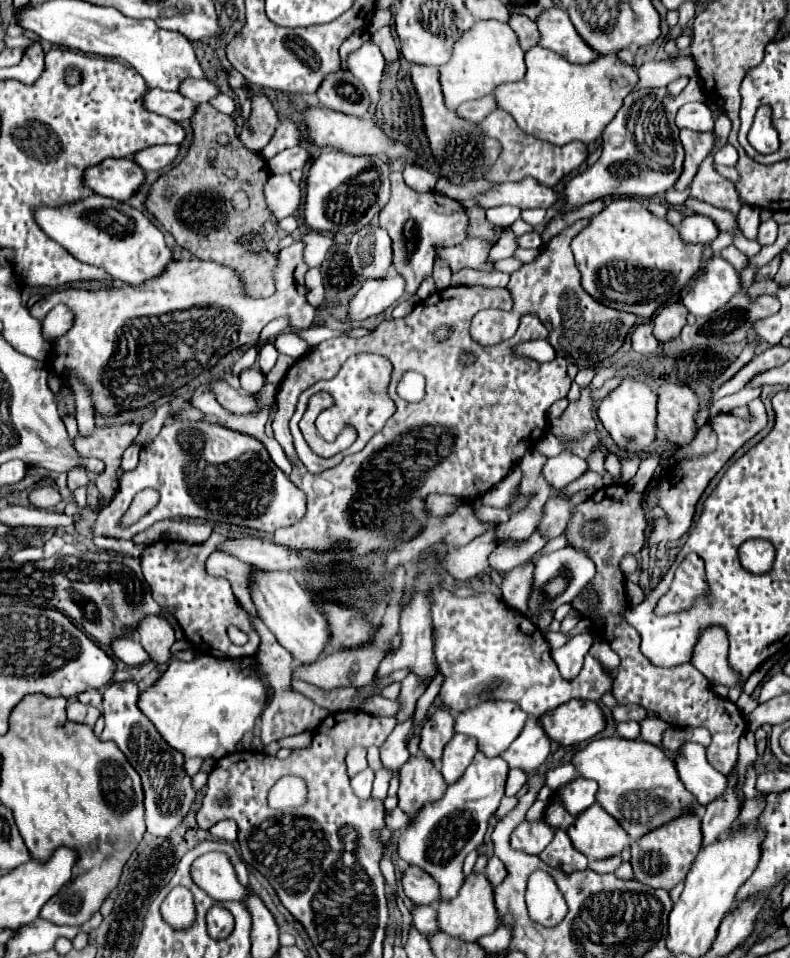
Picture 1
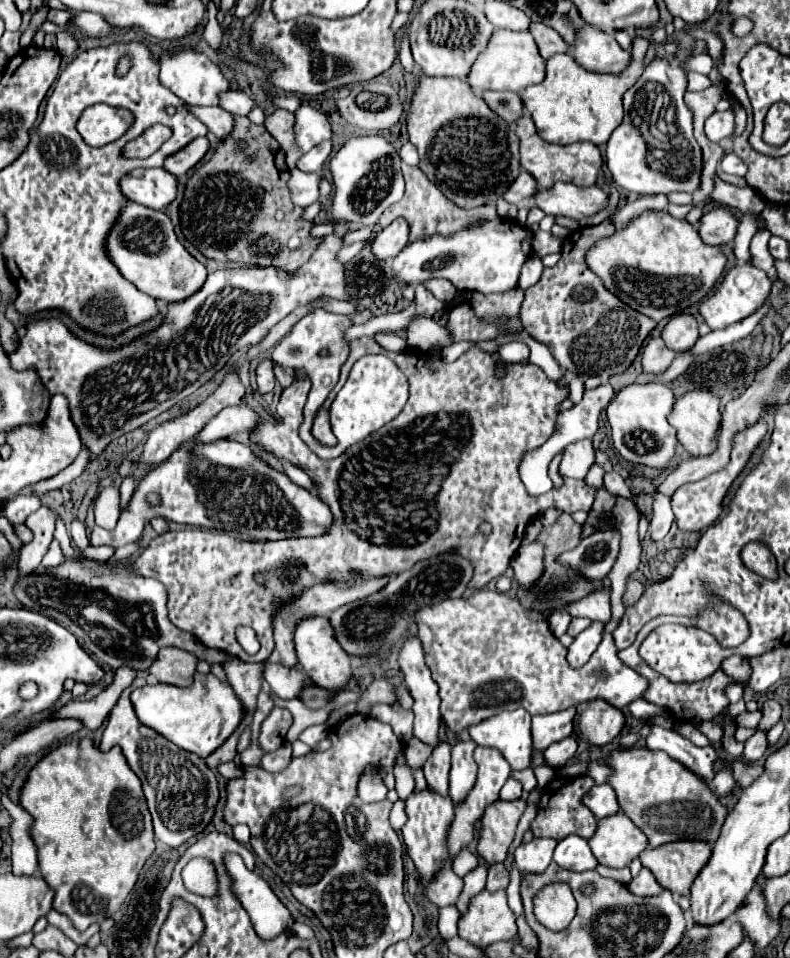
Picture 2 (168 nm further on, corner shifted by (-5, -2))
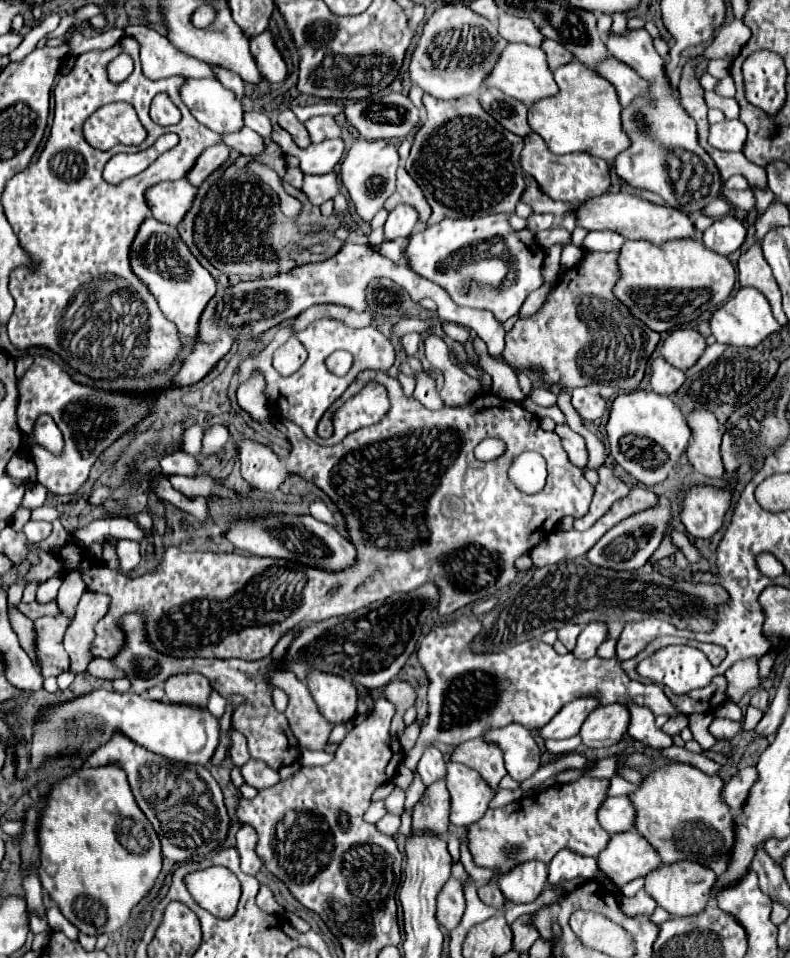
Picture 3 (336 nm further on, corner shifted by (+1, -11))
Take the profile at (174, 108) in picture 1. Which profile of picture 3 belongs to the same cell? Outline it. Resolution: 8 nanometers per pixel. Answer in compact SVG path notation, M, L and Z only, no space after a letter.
M243 127L235 133L223 135L223 143L227 143L227 147L239 151L241 155L257 157L263 153L263 137L251 129L247 129L247 127Z

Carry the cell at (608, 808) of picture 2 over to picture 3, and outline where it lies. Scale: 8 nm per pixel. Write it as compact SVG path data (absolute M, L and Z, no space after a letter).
M607 797L599 807L597 819L607 833L621 833L633 827L635 811L627 797Z

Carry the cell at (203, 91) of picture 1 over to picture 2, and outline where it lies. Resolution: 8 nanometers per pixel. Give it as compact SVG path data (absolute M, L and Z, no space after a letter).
M229 90L229 92L221 94L221 108L229 110L233 114L247 116L255 108L255 102L241 90Z

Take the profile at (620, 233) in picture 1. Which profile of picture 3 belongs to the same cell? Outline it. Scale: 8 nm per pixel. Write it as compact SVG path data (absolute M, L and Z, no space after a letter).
M673 239L667 243L625 241L619 257L619 279L613 287L617 299L649 329L663 333L719 307L733 291L735 269L727 257L709 251L701 239Z

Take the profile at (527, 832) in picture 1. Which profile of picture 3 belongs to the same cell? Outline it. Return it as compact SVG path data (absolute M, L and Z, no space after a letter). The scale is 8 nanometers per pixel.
M527 861L499 877L503 895L513 903L529 903L539 897L547 883L547 865L543 861Z

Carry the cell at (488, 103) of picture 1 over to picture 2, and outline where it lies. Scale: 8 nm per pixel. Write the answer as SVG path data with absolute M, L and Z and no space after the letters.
M485 90L483 98L493 112L497 112L501 118L505 118L505 122L517 122L523 114L523 102L517 92Z

